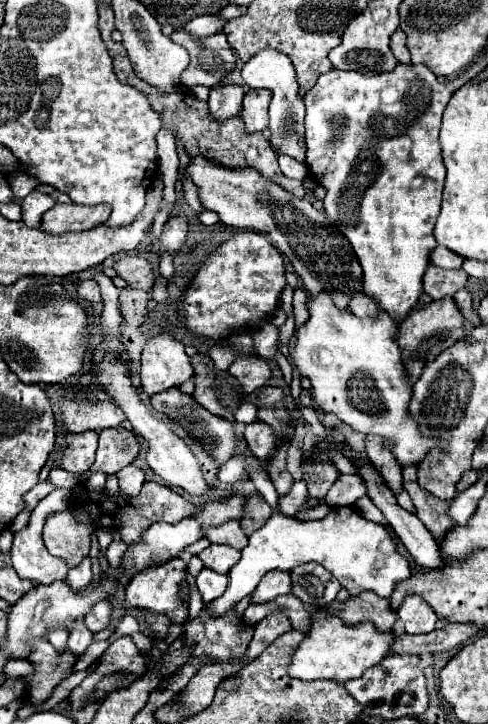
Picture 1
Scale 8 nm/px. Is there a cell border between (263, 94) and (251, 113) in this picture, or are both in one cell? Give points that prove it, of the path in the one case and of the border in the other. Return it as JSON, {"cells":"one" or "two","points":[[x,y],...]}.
{"cells":"one","points":[[258,104]]}

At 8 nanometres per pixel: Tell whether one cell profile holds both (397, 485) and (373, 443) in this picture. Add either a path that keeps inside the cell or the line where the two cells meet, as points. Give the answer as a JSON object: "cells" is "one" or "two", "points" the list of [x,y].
{"cells":"one","points":[[386,462]]}

